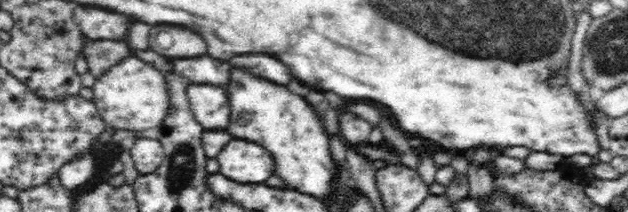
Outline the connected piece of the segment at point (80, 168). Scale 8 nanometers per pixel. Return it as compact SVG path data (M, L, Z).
M83 151L80 155L66 161L59 168L57 175L60 183L73 192L79 186L85 185L94 173L94 155L91 151Z

